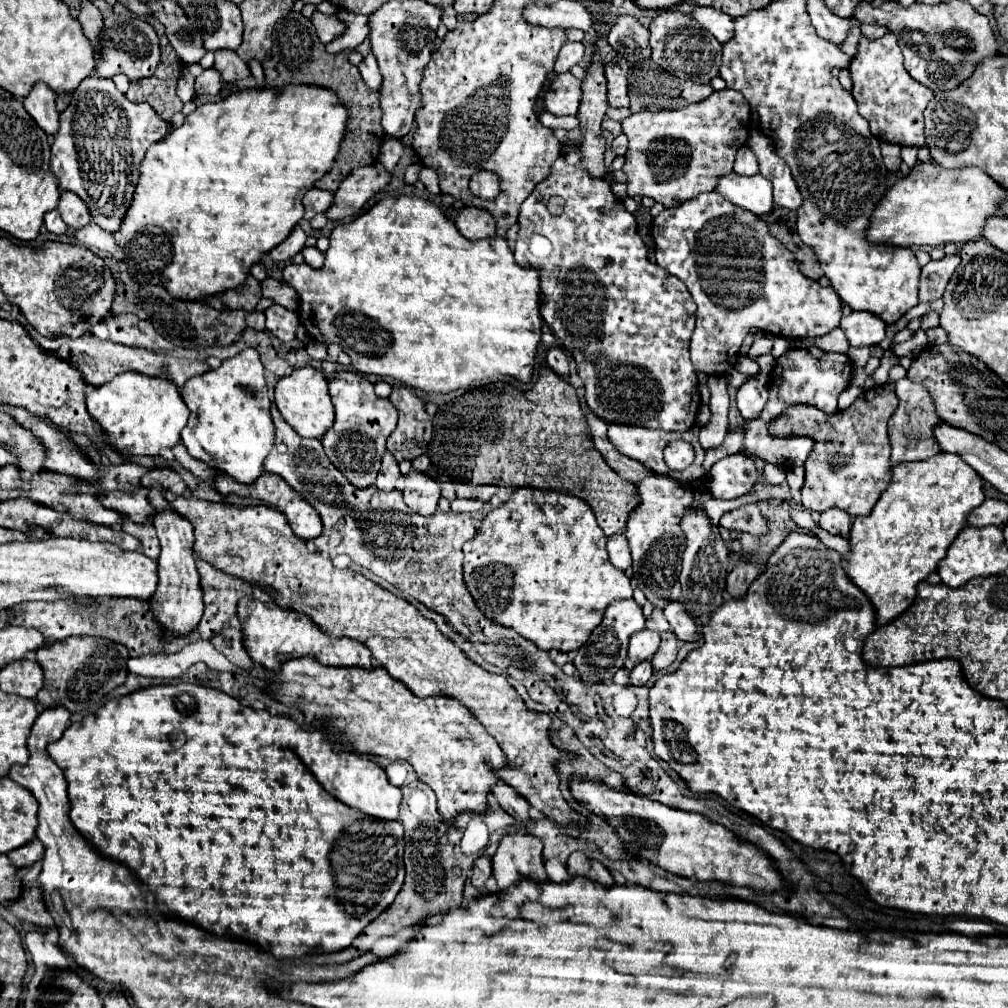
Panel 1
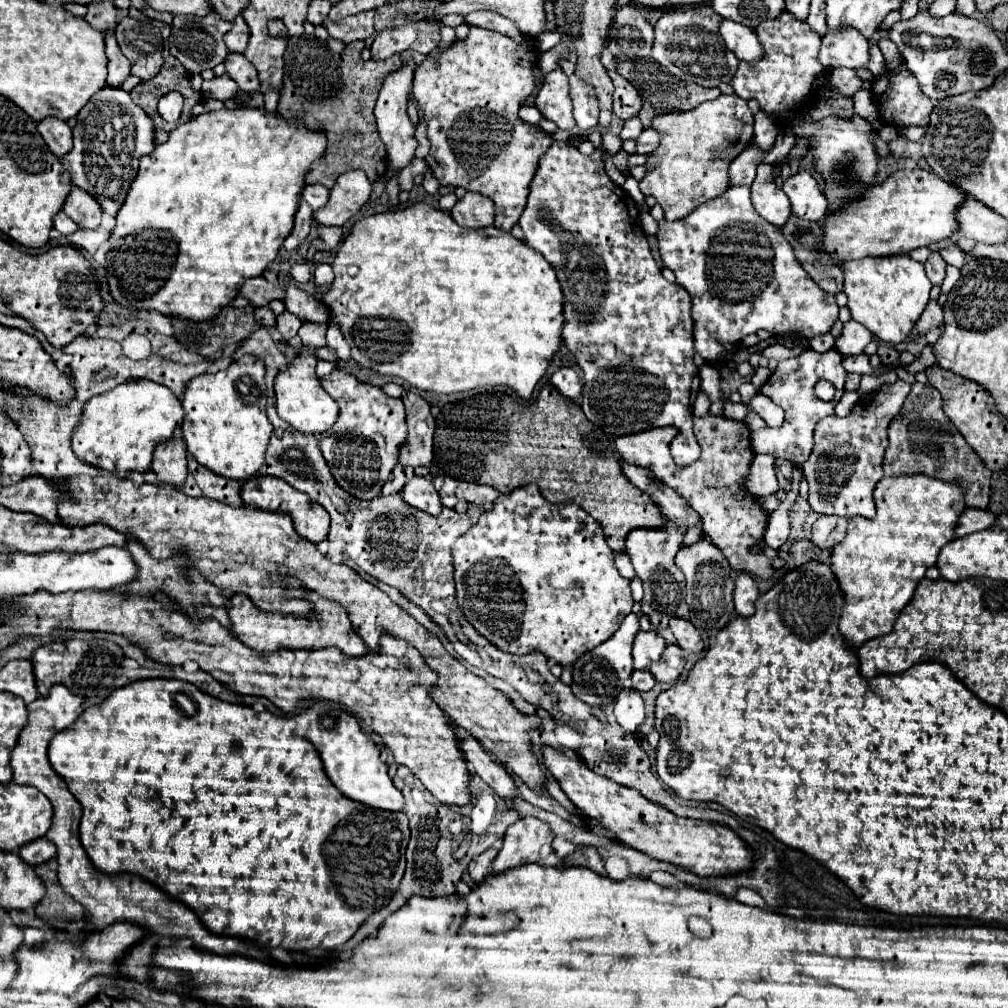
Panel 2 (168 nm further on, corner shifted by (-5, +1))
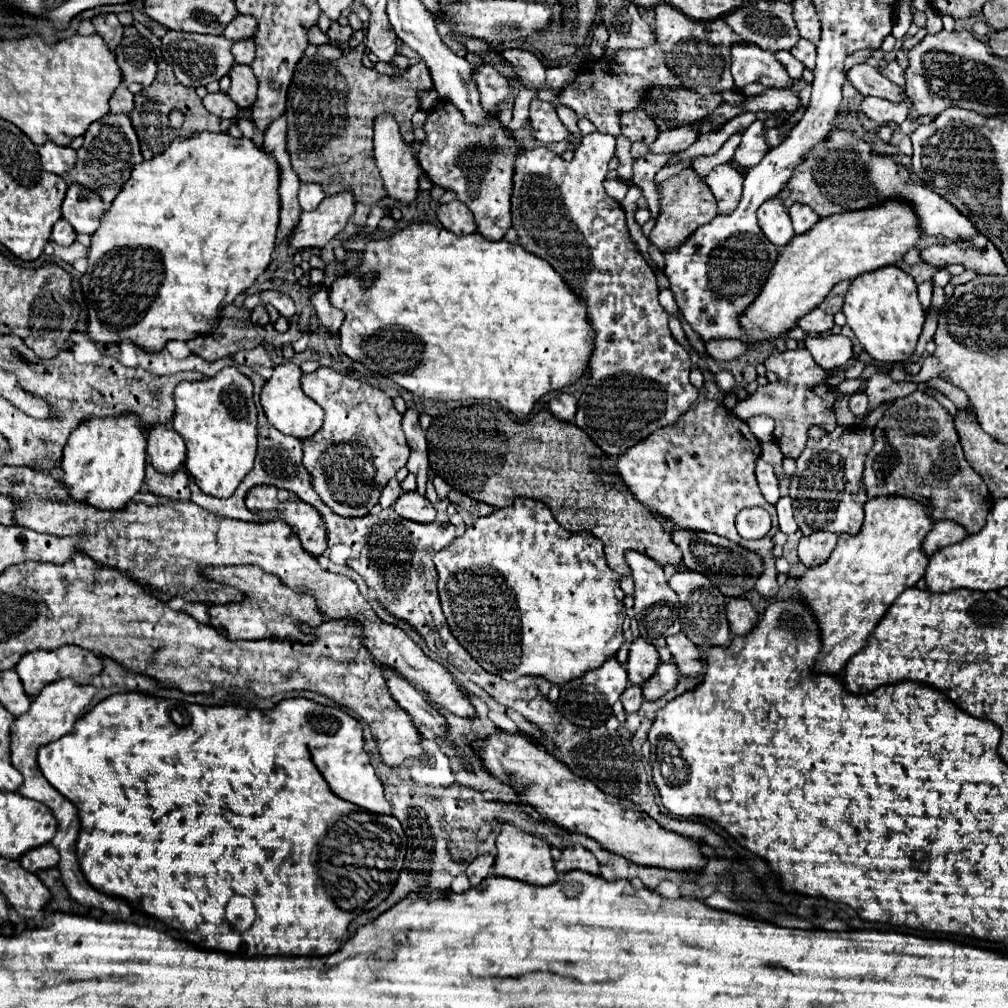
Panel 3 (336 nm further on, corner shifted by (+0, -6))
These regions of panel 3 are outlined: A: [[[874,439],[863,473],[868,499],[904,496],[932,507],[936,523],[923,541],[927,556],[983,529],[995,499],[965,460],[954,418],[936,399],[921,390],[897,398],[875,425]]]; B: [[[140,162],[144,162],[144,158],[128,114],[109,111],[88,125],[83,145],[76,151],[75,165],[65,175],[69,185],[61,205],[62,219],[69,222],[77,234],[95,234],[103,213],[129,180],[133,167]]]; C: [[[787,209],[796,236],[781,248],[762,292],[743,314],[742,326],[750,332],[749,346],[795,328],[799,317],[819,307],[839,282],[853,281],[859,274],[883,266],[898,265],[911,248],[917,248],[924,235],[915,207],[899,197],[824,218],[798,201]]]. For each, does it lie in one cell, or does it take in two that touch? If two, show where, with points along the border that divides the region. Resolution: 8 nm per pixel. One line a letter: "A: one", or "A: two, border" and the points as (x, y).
A: two, border (936, 521), (940, 519), (953, 519), (968, 534)
B: two, border (69, 183), (79, 183), (91, 189), (106, 208)
C: two, border (820, 218), (808, 231), (796, 235)

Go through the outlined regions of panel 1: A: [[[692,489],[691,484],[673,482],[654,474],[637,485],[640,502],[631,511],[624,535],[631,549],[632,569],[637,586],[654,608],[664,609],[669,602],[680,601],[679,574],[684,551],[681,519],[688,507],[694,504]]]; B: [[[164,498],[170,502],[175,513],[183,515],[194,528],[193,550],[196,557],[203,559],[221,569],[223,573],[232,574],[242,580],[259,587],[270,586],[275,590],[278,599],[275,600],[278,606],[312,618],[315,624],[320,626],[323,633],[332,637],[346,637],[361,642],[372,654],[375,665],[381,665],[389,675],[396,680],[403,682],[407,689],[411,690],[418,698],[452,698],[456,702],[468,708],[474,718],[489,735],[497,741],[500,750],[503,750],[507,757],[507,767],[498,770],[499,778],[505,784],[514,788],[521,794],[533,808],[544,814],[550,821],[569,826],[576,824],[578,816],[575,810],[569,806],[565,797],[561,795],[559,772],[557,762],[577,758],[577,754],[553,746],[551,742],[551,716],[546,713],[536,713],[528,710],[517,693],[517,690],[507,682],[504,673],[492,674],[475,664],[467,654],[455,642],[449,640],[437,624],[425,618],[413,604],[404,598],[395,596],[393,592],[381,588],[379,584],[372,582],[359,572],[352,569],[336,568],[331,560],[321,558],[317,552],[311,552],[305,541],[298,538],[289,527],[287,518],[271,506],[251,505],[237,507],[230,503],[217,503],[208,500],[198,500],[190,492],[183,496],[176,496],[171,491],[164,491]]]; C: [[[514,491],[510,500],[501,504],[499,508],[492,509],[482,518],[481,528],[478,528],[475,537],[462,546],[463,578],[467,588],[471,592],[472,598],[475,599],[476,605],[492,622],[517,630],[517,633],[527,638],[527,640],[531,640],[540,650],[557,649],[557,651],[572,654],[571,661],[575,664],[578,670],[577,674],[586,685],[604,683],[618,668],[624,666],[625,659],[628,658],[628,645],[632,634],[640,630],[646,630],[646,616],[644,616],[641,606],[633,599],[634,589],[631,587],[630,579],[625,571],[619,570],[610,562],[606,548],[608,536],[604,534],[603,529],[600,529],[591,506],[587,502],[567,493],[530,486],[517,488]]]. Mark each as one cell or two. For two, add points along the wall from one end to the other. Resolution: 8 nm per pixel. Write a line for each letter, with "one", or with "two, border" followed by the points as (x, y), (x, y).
A: one
B: one
C: two, border (632, 597), (614, 600), (604, 610), (600, 622), (589, 637), (572, 654)

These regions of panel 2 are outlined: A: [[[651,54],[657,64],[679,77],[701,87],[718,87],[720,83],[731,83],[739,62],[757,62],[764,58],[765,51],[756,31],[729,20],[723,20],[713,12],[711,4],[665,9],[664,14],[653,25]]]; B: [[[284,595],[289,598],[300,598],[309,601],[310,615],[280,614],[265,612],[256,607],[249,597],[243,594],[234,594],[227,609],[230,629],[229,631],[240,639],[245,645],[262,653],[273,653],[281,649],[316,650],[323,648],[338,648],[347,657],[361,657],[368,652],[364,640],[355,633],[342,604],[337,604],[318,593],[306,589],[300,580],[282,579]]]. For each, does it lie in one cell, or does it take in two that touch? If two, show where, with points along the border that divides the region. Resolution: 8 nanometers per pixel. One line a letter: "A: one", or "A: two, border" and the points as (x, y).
A: two, border (722, 19), (718, 29), (721, 43), (739, 61)
B: one

